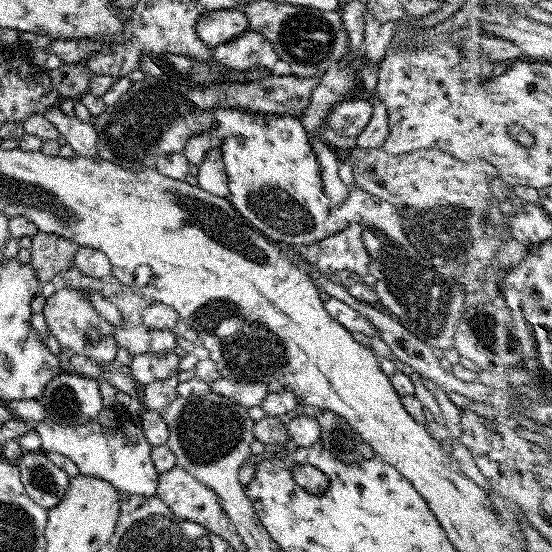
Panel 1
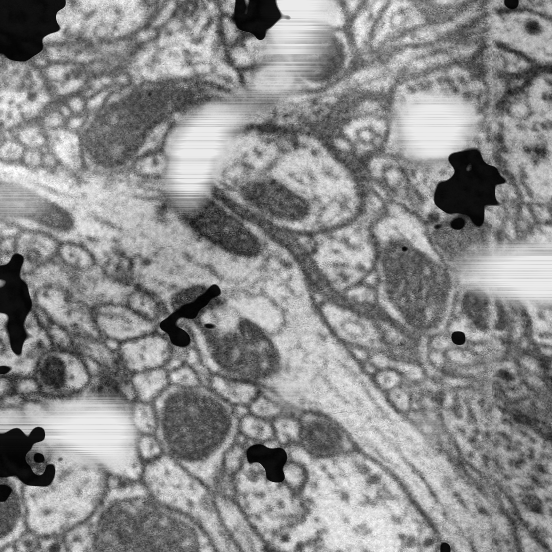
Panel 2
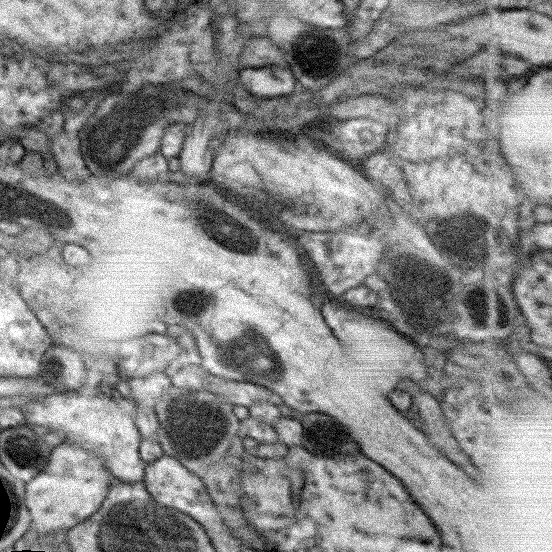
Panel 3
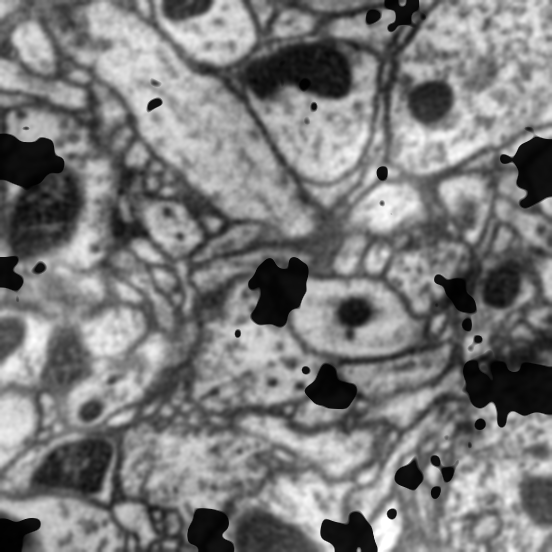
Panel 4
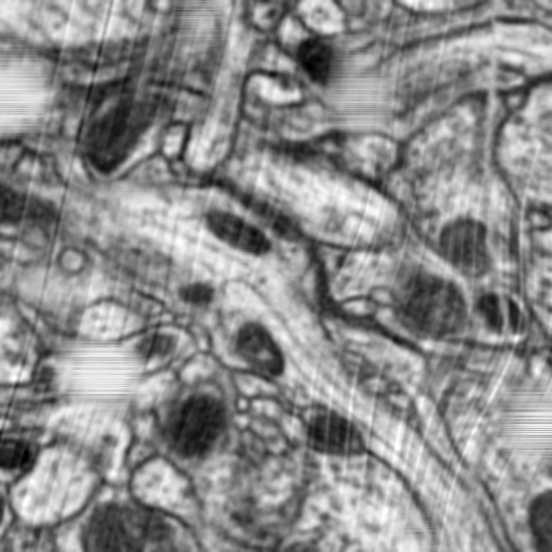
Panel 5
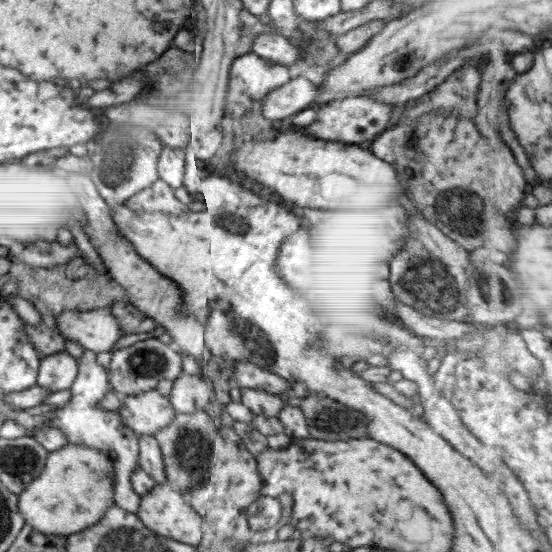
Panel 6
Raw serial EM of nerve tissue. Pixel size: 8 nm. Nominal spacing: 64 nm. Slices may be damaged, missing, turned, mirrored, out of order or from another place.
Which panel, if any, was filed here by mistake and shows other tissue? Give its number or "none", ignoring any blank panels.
4

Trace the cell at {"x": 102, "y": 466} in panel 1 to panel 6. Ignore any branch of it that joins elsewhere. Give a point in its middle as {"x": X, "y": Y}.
{"x": 82, "y": 421}

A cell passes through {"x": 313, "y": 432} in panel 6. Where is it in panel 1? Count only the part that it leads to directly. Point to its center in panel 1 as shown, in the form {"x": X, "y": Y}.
{"x": 338, "y": 436}

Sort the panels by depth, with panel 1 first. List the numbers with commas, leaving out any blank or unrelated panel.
1, 2, 3, 5, 6

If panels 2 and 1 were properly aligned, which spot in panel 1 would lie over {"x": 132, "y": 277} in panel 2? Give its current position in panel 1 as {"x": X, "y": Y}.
{"x": 150, "y": 289}

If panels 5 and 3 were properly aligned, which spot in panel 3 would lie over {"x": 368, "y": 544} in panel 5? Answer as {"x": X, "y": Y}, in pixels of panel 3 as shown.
{"x": 363, "y": 551}

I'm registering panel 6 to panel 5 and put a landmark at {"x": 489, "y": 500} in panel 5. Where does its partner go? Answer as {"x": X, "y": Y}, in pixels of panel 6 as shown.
{"x": 516, "y": 483}

